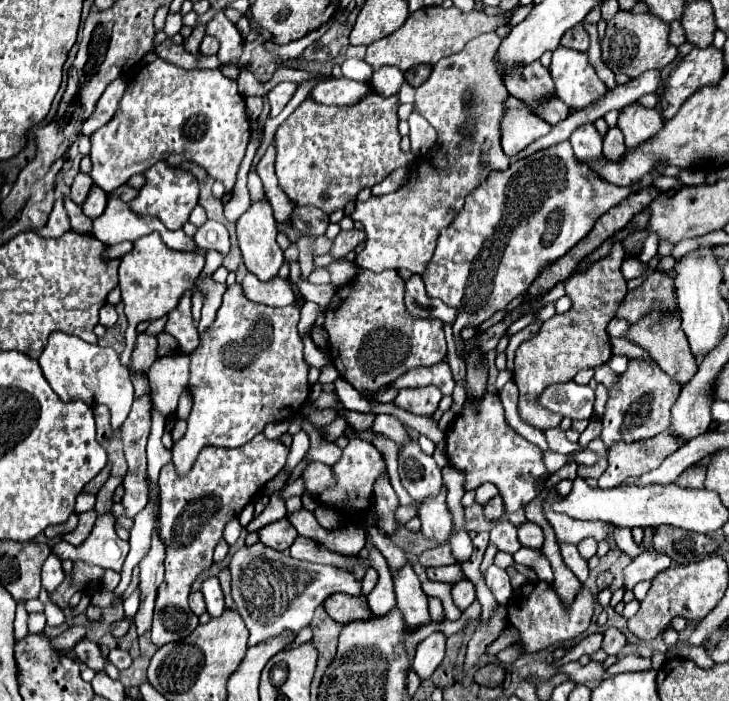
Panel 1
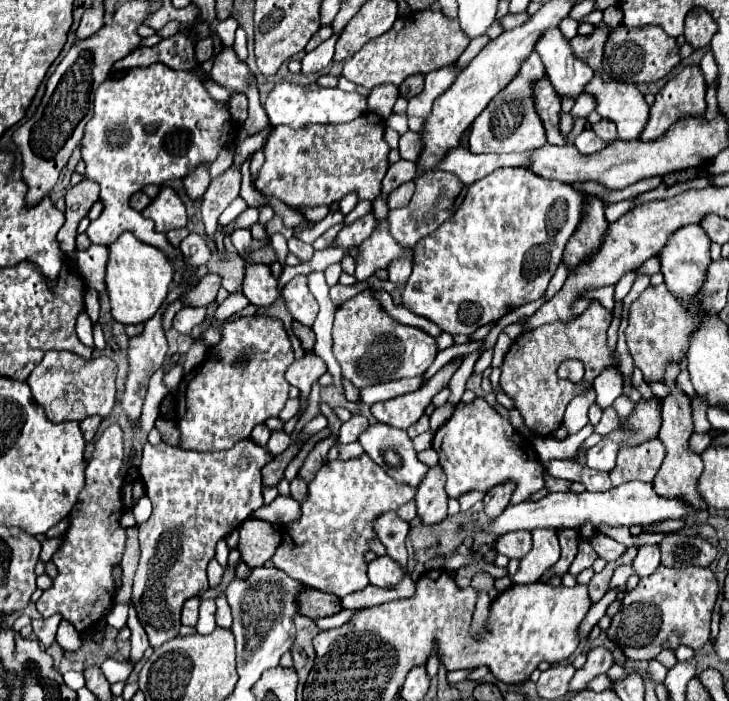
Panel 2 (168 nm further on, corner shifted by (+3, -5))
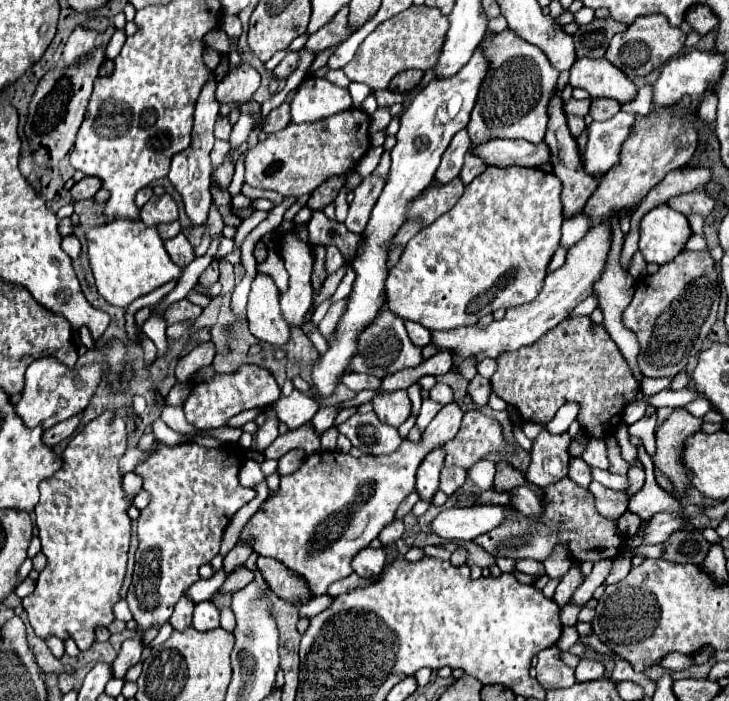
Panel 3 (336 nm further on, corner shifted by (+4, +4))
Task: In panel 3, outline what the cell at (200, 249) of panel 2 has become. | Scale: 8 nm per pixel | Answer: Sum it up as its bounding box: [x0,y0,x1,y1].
[165,234,195,270]

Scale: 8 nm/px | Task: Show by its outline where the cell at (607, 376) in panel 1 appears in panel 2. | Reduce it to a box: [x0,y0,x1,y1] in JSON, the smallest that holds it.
[612,395,634,419]

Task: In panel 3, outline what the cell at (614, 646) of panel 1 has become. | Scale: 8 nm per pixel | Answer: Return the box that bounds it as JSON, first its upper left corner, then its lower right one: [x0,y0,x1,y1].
[575,658,605,682]

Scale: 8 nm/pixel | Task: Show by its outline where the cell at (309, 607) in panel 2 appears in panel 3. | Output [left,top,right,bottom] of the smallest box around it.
[257,556,311,604]

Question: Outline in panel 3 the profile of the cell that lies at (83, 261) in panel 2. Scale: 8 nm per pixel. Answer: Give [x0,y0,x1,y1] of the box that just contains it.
[63,236,81,260]

